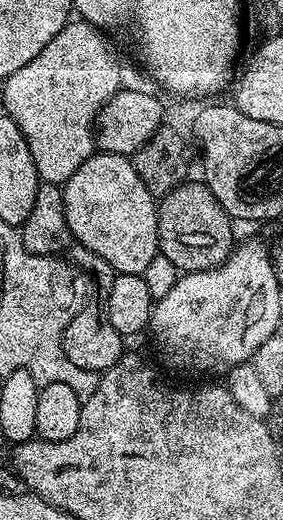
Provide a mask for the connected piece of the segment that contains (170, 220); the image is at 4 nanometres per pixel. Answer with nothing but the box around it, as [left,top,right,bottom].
[158,181,235,274]

